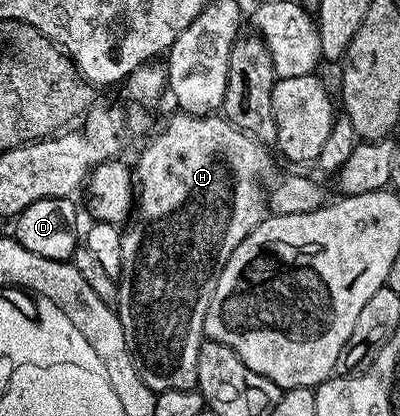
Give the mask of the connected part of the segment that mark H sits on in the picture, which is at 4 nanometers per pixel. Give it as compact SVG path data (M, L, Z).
M175 111L167 121L167 126L144 147L139 153L139 162L133 165L133 181L137 186L137 200L133 205L133 216L129 224L122 230L121 239L121 271L117 278L119 288L119 301L117 312L119 322L125 331L125 343L135 360L135 376L140 377L151 388L152 393L158 395L165 391L185 391L197 386L197 351L205 340L203 324L205 315L209 311L209 303L213 299L213 291L217 287L217 279L233 251L237 251L237 243L253 231L268 216L267 203L268 190L263 189L263 180L271 173L275 161L271 158L272 150L255 141L247 133L233 127L230 121L222 115L200 115L198 113L185 113Z

